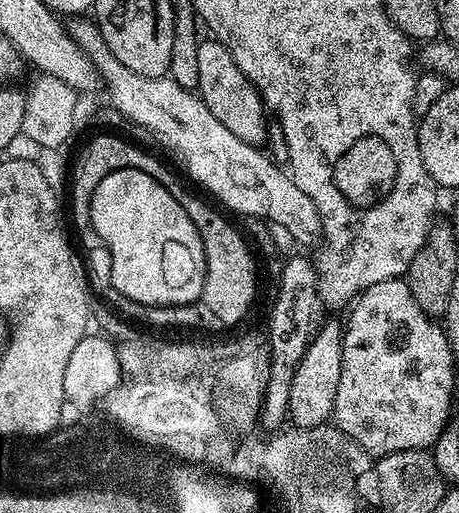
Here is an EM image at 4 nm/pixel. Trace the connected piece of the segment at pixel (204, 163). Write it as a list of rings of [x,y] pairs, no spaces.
[[[72,17],[67,20],[66,26],[72,40],[88,54],[99,71],[103,86],[108,86],[111,106],[116,107],[129,124],[137,123],[164,139],[165,145],[177,151],[181,161],[188,166],[189,177],[201,183],[213,195],[213,200],[221,199],[229,212],[237,211],[242,217],[263,217],[269,224],[277,223],[304,247],[315,248],[323,240],[322,217],[314,201],[298,189],[291,174],[283,166],[280,168],[278,164],[271,163],[260,152],[259,146],[234,137],[234,133],[230,133],[230,129],[226,129],[226,125],[210,113],[196,91],[182,89],[182,85],[175,83],[171,77],[142,77],[134,73],[134,69],[126,69],[126,65],[110,53],[100,28],[91,18]]]

